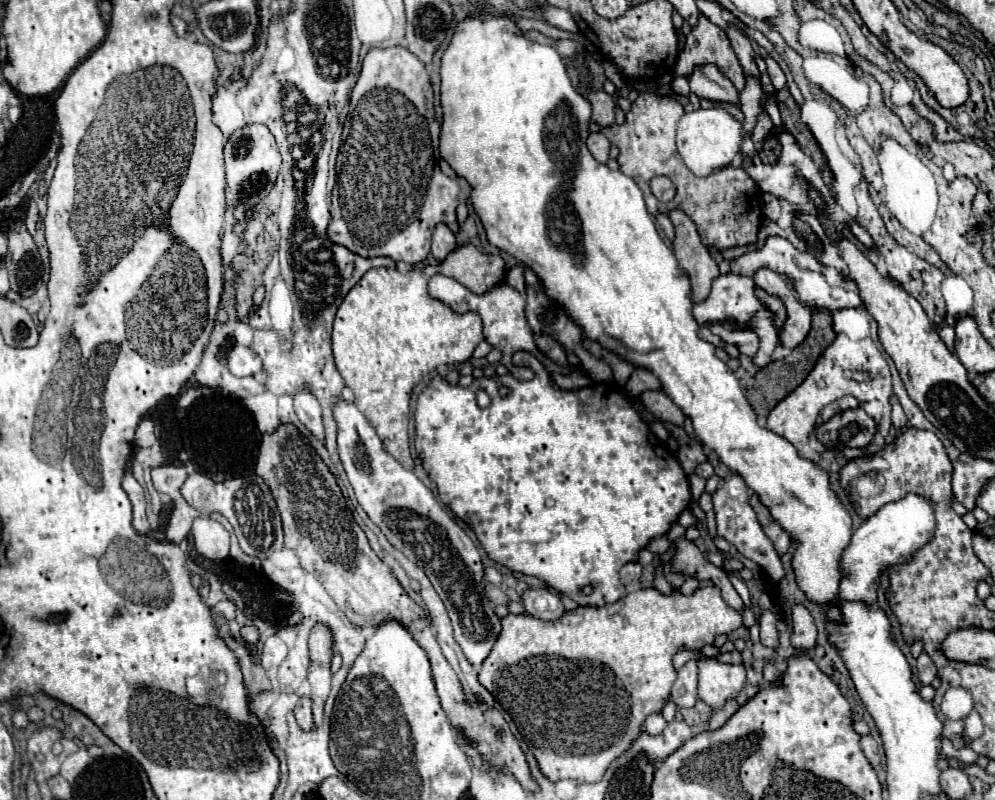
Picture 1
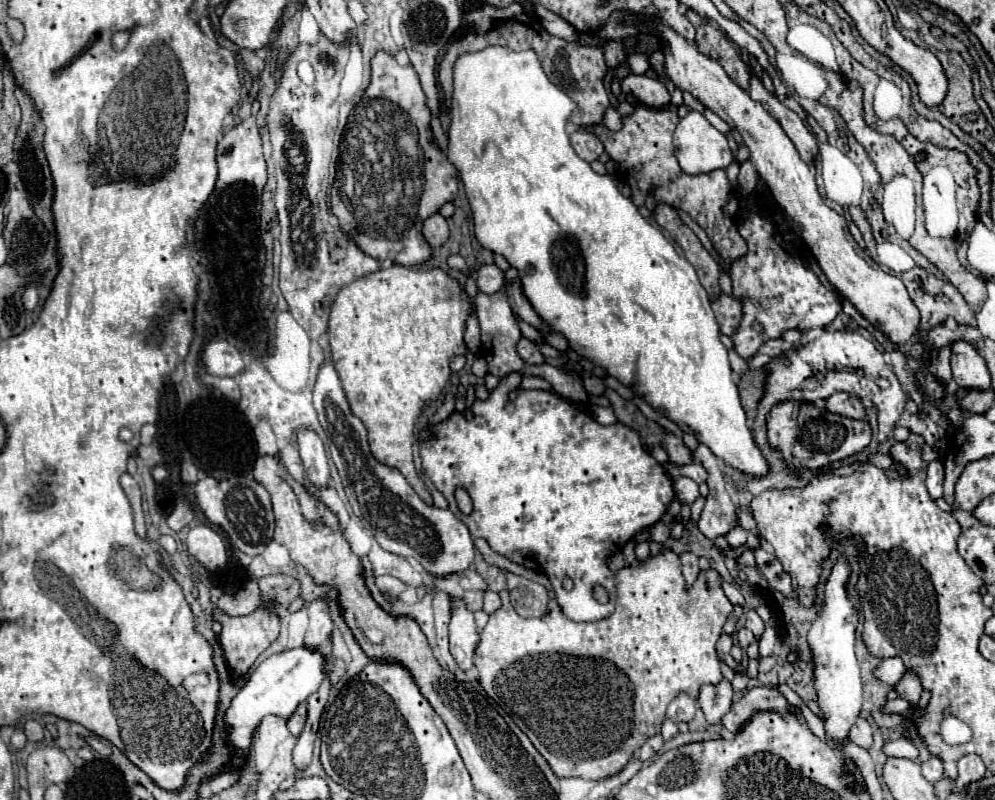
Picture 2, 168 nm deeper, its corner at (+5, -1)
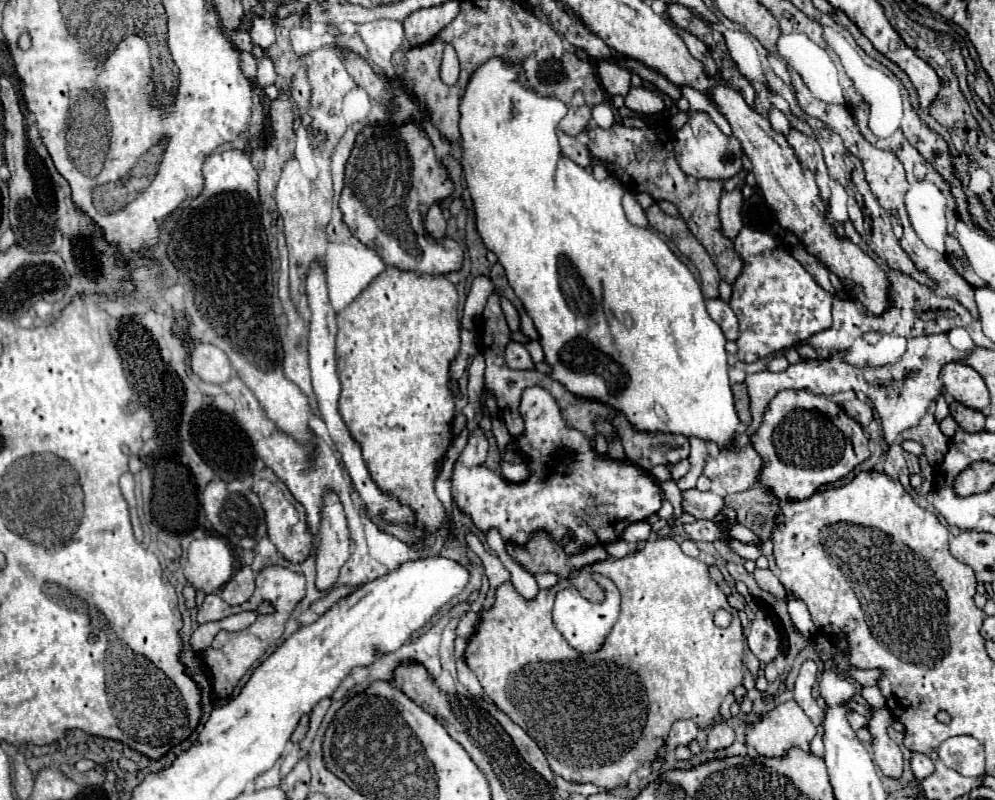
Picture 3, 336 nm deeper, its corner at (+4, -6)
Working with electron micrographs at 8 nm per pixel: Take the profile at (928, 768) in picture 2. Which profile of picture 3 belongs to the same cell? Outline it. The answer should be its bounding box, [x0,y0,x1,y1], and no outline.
[910,754,934,780]

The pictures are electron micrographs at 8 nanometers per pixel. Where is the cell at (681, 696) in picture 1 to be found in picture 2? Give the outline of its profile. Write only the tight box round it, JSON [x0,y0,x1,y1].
[667,695,697,723]

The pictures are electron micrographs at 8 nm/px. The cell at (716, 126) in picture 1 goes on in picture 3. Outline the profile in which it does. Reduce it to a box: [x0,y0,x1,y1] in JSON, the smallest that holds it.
[674,112,742,180]

